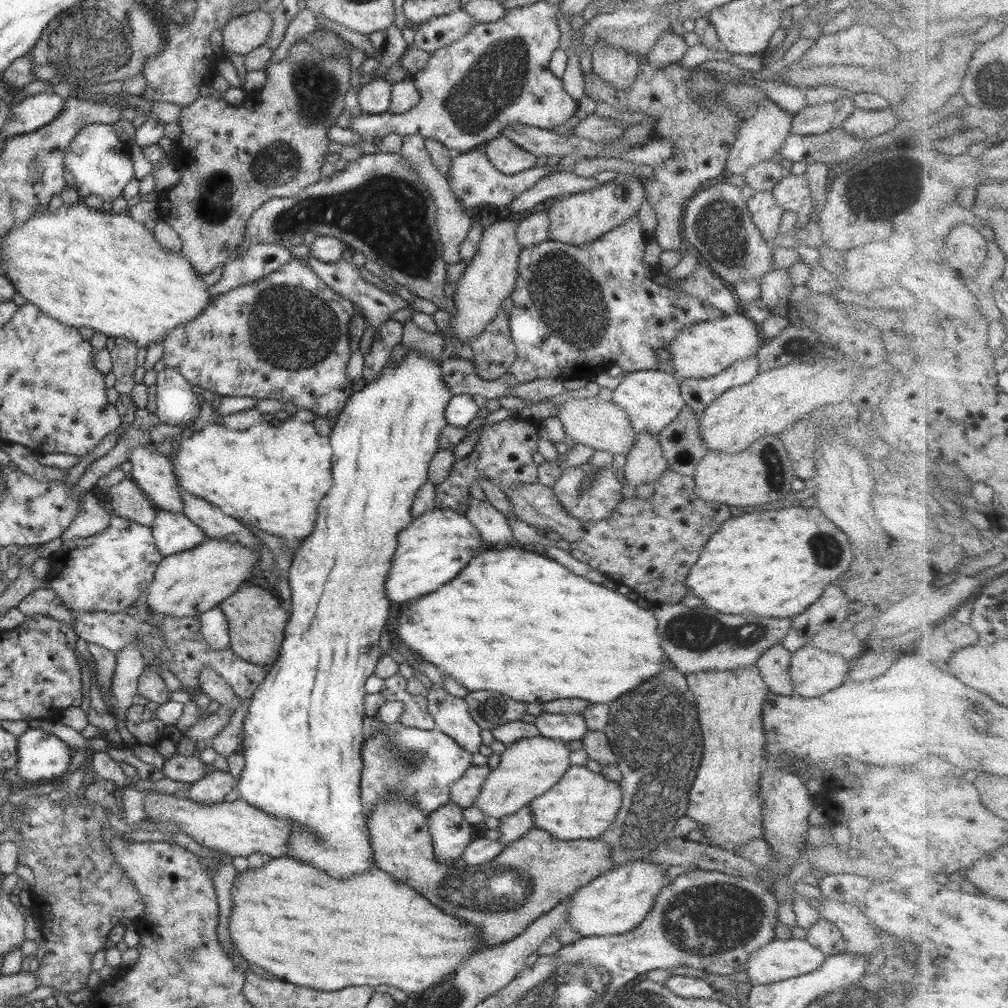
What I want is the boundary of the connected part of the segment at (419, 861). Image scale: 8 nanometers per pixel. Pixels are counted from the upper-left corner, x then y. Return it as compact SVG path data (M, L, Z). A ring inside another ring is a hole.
M392 796L374 805L366 818L374 866L391 874L398 882L411 886L444 914L474 924L481 934L479 948L494 947L520 936L532 921L550 912L557 904L567 902L579 888L616 867L611 859L610 845L600 838L561 841L544 829L532 828L518 840L505 845L505 849L490 862L462 868L461 871L468 873L467 884L465 882L464 886L458 888L452 882L452 872L458 872L457 868L441 864L435 859L427 815L418 805L412 802L408 804L408 800L396 800Z

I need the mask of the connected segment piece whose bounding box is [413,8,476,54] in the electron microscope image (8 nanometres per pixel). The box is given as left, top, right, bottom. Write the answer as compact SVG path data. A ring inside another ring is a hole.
M463 8L456 9L450 14L431 18L415 26L413 45L431 54L466 36L466 32L475 24L475 20Z

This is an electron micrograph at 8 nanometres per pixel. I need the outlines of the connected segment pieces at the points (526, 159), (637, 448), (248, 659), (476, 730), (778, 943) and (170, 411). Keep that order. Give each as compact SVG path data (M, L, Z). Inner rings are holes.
M500 134L483 145L489 163L496 171L511 176L536 167L536 157Z
M637 433L620 476L625 477L627 485L638 487L656 482L668 469L657 435Z
M251 584L242 586L240 591L219 604L229 622L229 645L232 653L244 662L260 668L276 663L290 618L290 614L280 604L281 600L274 598L269 591Z
M433 684L424 695L437 730L447 734L456 747L472 754L478 753L482 745L481 728L471 717L468 703L463 698L450 695L440 684Z
M794 937L789 939L774 939L768 944L757 948L745 962L747 982L751 986L772 984L787 978L794 978L818 970L825 961L825 954L814 948L806 939L800 940Z
M165 368L157 374L155 383L157 388L157 409L155 410L159 422L163 425L180 426L180 424L192 425L200 414L200 402L196 393L192 392L192 385L178 371Z

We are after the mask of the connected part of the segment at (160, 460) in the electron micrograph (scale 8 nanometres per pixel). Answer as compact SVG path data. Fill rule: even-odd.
M147 446L130 448L127 461L132 464L129 477L145 492L158 510L184 512L177 479L169 457Z

